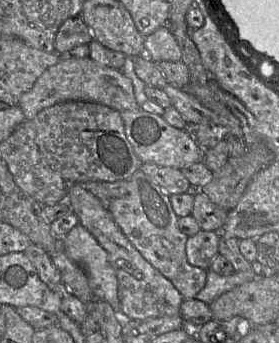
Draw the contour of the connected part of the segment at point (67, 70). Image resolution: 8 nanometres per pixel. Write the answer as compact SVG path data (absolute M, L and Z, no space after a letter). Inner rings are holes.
M89 57L60 60L46 69L32 89L21 96L18 106L25 120L32 121L43 109L68 101L95 102L119 112L139 109L131 80L121 70L103 66Z

